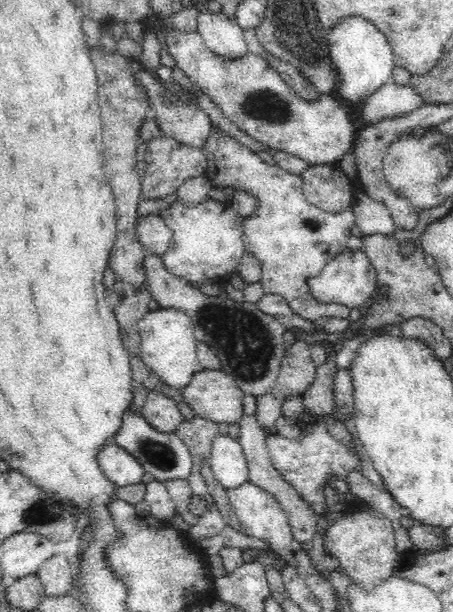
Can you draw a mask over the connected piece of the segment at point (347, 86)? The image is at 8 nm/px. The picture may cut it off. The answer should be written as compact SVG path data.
M342 19L334 29L326 31L326 57L334 65L338 73L336 95L338 99L354 105L366 105L366 101L382 87L392 83L392 73L396 69L396 57L388 39L372 27L372 23L364 23L360 19Z

